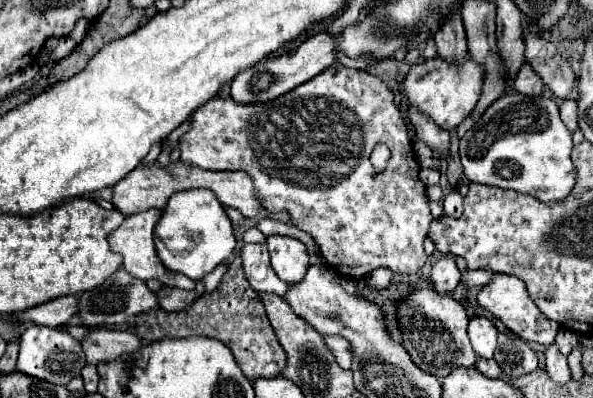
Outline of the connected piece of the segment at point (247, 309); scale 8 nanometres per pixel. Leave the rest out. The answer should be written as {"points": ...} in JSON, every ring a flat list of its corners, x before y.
{"points":[[236,256,236,260,228,266,228,272,224,274,220,286,214,292,202,294,200,298,194,300,192,306,180,312,166,312,154,308,146,314,136,316,132,326,136,328,136,334,142,338,144,344,152,344,164,338,190,338,190,336,216,338,234,352,238,364,242,366,244,376,250,380,274,378,280,376,282,370,286,368,286,352,282,350,274,334,274,328,270,326,270,320,266,316,258,292,252,290,248,286,248,280,244,278,240,256]]}

